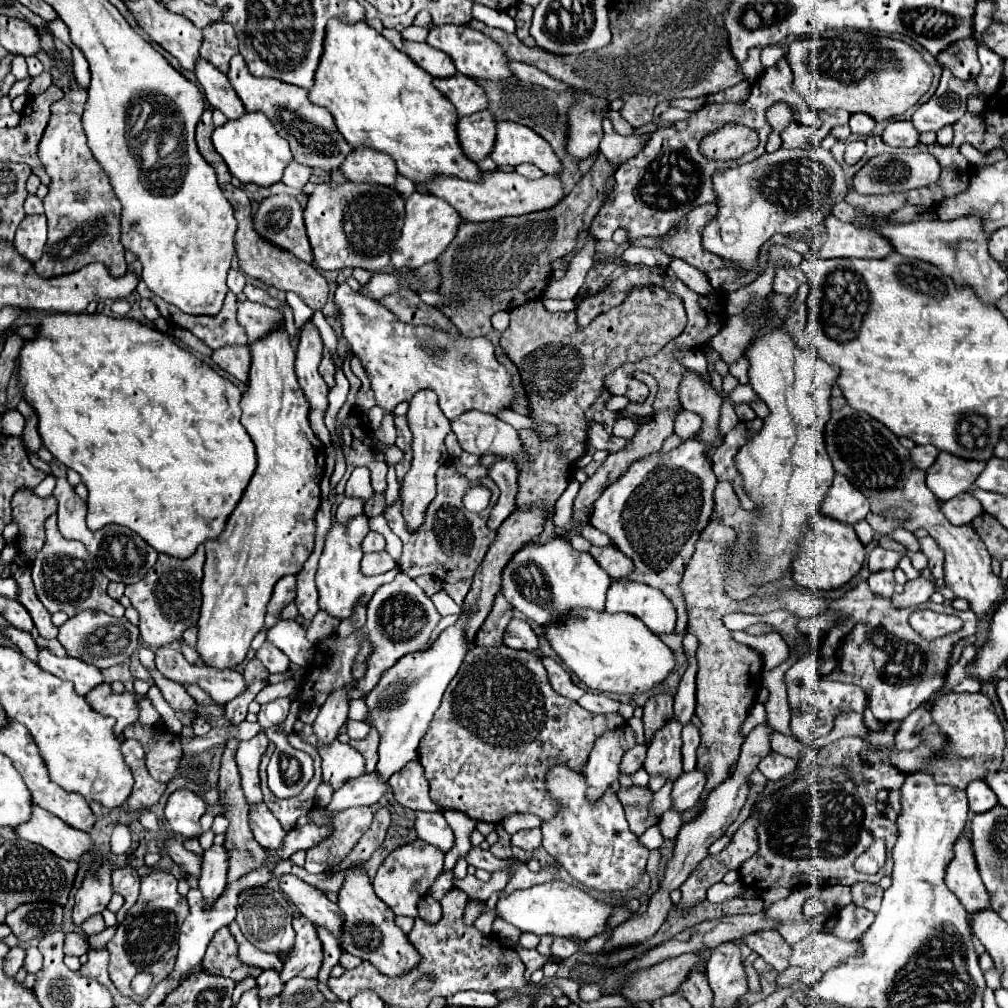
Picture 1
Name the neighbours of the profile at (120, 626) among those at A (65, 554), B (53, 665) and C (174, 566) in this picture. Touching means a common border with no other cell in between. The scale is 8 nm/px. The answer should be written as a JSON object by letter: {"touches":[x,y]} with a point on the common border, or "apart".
{"A":{"touches":[98,611]},"B":{"touches":[84,661]},"C":{"touches":[139,632]}}

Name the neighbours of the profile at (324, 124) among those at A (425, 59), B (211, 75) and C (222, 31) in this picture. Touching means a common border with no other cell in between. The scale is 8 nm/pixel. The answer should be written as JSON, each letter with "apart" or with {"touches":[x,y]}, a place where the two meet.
{"A":"apart","B":{"touches":[236,92]},"C":{"touches":[229,62]}}

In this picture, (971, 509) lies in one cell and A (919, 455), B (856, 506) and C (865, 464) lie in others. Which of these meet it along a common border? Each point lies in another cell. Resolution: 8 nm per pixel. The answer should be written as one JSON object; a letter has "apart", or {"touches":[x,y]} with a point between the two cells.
{"A":"apart","B":"apart","C":{"touches":[948,519]}}

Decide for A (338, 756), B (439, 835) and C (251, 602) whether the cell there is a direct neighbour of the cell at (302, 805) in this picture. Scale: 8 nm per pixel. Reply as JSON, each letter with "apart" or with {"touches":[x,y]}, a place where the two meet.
{"A":{"touches":[317,754]},"B":"apart","C":"apart"}

